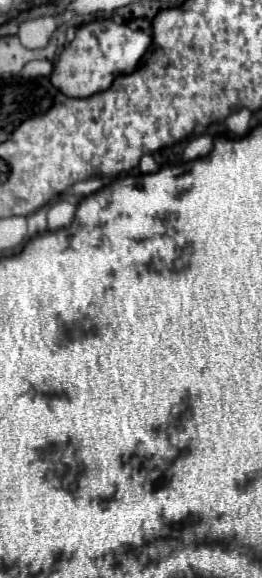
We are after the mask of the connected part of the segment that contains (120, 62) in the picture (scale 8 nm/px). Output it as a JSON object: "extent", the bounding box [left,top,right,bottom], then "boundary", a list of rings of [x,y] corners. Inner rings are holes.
{"extent":[51,20,151,98],"boundary":[[[93,20],[77,28],[73,42],[61,52],[59,62],[51,74],[51,84],[71,98],[89,98],[101,90],[107,90],[111,82],[135,70],[137,62],[151,44],[151,36],[143,30],[131,30],[125,24],[113,20]]]}

